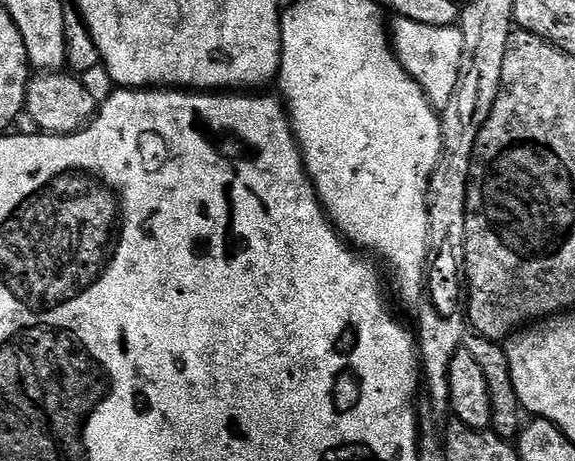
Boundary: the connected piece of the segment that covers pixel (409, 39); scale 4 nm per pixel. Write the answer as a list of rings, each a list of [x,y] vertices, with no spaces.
[[[396,17],[389,30],[391,49],[397,60],[409,72],[409,76],[425,92],[432,106],[442,108],[449,104],[457,88],[457,76],[461,72],[463,33],[455,26],[417,24],[417,20]]]

